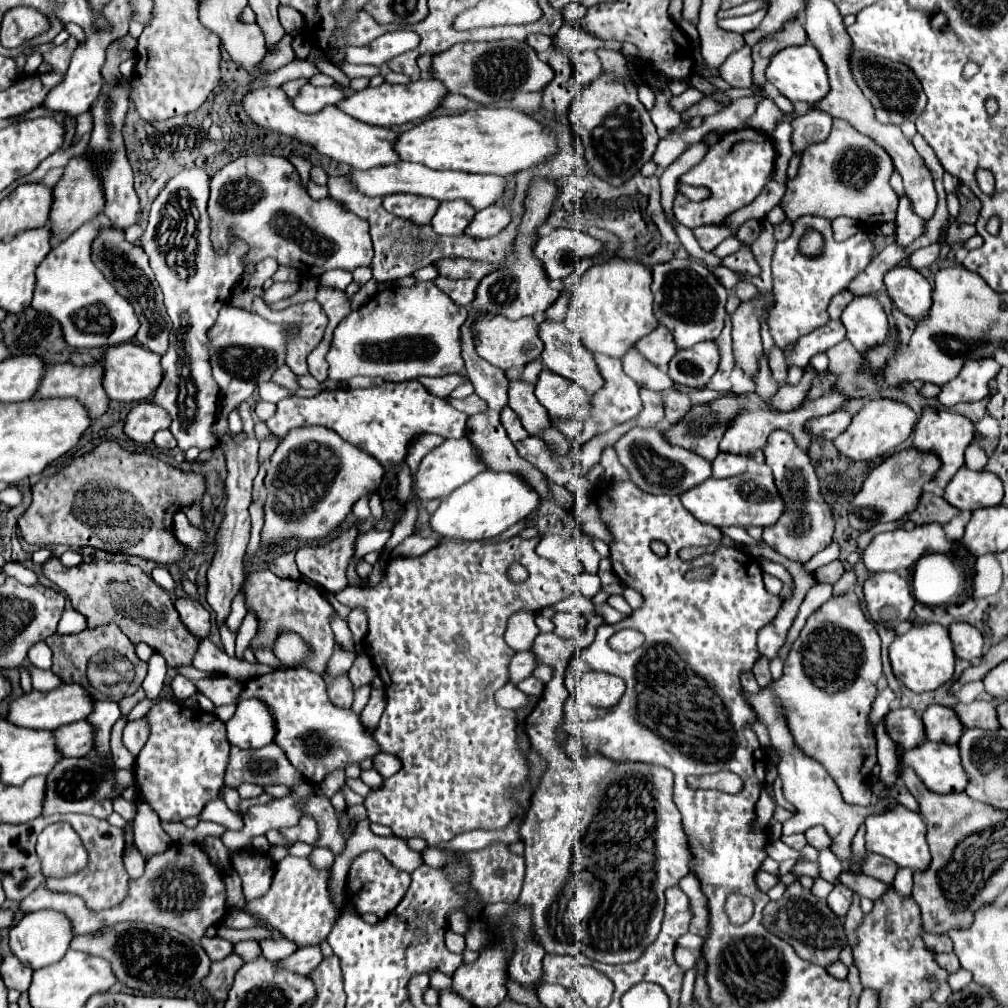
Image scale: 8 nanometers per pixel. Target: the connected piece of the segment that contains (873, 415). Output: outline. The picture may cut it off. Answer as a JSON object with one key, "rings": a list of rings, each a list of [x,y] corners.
{"rings":[[[888,398],[870,400],[852,418],[848,430],[844,430],[834,440],[834,446],[838,448],[840,454],[844,454],[844,456],[848,456],[852,460],[874,460],[878,456],[884,456],[884,454],[892,452],[898,444],[902,444],[910,436],[914,424],[916,424],[916,414],[906,404],[888,400]]]}

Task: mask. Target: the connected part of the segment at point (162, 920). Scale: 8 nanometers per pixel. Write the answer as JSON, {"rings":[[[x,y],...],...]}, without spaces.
{"rings":[[[174,844],[164,854],[158,854],[146,862],[146,872],[138,880],[130,880],[128,898],[110,910],[92,912],[84,906],[82,898],[76,894],[56,894],[40,886],[18,906],[20,912],[30,914],[36,910],[56,910],[70,918],[74,934],[92,934],[104,926],[112,926],[126,920],[138,920],[146,924],[156,924],[168,930],[176,930],[190,940],[200,940],[208,926],[220,924],[226,916],[224,884],[222,876],[212,866],[208,856],[198,844]]]}

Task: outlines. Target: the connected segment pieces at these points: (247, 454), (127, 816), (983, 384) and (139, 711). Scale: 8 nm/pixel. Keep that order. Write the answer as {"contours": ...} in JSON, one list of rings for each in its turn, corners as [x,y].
{"contours":[[[[248,438],[240,446],[236,446],[232,440],[222,442],[222,450],[226,454],[226,466],[228,466],[228,478],[226,478],[226,516],[218,528],[216,536],[216,554],[212,560],[212,566],[208,568],[208,604],[216,612],[216,622],[222,626],[226,618],[230,616],[230,606],[236,594],[240,592],[240,586],[244,582],[244,568],[242,558],[250,540],[250,514],[248,504],[252,502],[252,482],[258,474],[258,440]]],[[[122,796],[113,800],[113,810],[127,822],[132,821],[135,817],[135,803],[125,800]]],[[[994,358],[968,360],[960,374],[942,386],[942,392],[936,396],[942,406],[950,408],[960,402],[976,402],[990,394],[990,380],[996,378],[1000,366]]],[[[144,698],[142,702],[138,702],[132,710],[130,710],[130,714],[126,714],[124,718],[128,720],[128,722],[132,722],[132,720],[138,720],[138,718],[142,718],[148,710],[150,710],[150,706],[152,706],[152,702],[148,700],[148,698]]]]}

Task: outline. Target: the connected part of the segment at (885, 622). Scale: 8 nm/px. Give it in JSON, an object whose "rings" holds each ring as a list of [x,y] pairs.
{"rings":[[[896,572],[872,574],[864,582],[864,598],[872,622],[892,630],[908,620],[916,604],[908,580]]]}

